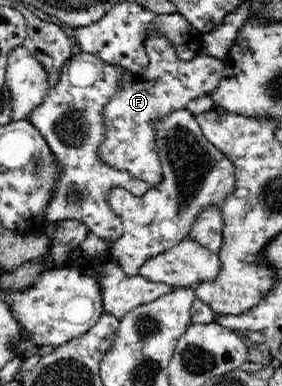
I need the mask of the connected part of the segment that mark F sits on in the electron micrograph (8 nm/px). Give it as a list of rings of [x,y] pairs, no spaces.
[[[148,32],[143,45],[146,45],[149,56],[148,68],[144,72],[128,71],[125,77],[119,80],[117,90],[113,92],[108,102],[101,107],[101,122],[104,124],[104,138],[97,148],[98,158],[106,166],[116,170],[127,171],[132,177],[146,182],[150,187],[156,188],[163,184],[164,174],[157,152],[156,138],[153,132],[153,120],[162,113],[172,110],[186,109],[188,102],[198,96],[209,96],[212,90],[220,84],[223,78],[223,59],[212,55],[200,55],[189,61],[181,61],[173,45],[165,40],[158,32]]]

